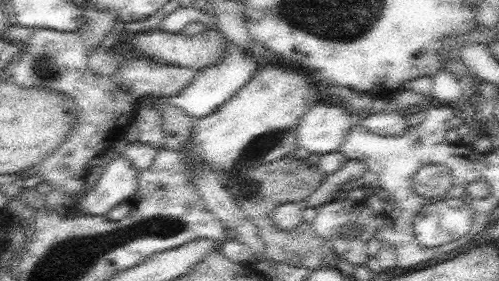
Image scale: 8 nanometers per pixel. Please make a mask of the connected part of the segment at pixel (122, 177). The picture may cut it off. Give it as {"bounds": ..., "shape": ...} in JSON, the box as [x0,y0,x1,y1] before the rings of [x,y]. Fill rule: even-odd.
{"bounds":[75,153,140,216],"shape":[[[122,153],[106,167],[98,184],[75,203],[77,214],[106,216],[121,201],[129,200],[138,189],[140,169]]]}

